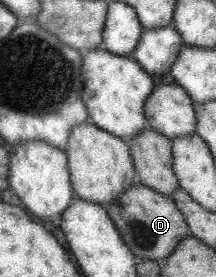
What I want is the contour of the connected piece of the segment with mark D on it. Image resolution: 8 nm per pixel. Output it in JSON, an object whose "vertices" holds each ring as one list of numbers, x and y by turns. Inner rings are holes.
{"vertices":[[138,181,122,191,120,197,110,201,105,209,121,234,122,241,137,260,165,259,182,240,190,237,189,226,174,201]]}

